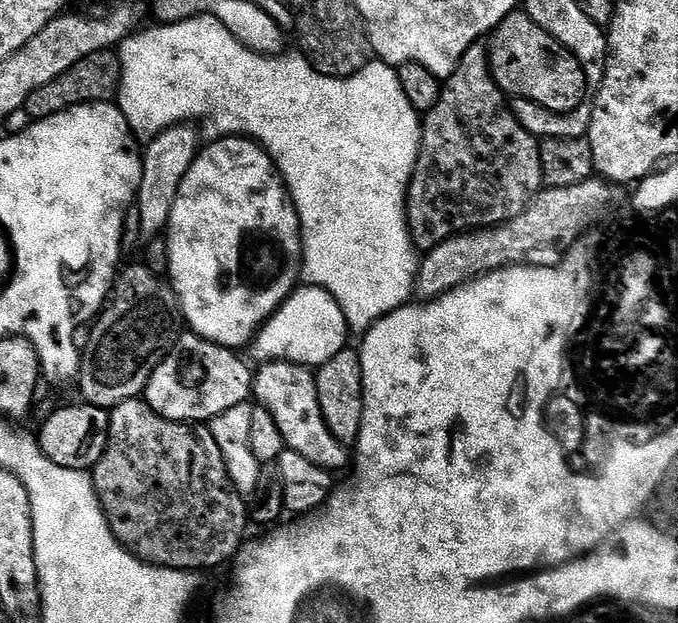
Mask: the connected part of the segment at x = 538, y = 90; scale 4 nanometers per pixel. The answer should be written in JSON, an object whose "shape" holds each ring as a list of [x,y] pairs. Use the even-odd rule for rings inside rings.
{"shape":[[[517,10],[510,13],[491,33],[491,40],[488,62],[496,85],[505,97],[517,96],[517,101],[537,104],[558,114],[578,110],[589,99],[586,74],[576,65],[575,54],[542,30],[542,26],[535,24],[527,12]]]}

